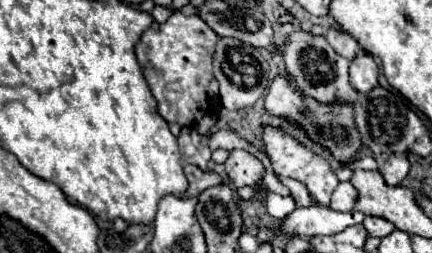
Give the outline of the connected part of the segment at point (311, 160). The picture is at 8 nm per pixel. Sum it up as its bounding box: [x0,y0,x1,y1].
[261,124,339,206]

